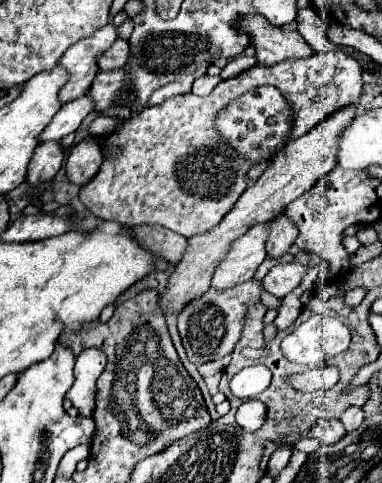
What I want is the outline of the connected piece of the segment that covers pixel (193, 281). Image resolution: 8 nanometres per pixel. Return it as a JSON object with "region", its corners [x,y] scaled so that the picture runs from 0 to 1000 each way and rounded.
{"region":[[[911,215],[906,224],[885,224],[885,232],[869,232],[838,257],[812,265],[812,273],[801,273],[801,282],[759,290],[712,327],[707,348],[670,373],[665,385],[654,385],[634,402],[634,410],[613,422],[613,431],[581,451],[581,460],[565,472],[555,472],[539,484],[503,489],[492,497],[492,518],[476,530],[471,547],[461,551],[461,563],[450,563],[450,571],[440,580],[440,600],[435,600],[429,617],[419,621],[424,642],[429,638],[450,638],[455,646],[471,646],[497,621],[529,613],[550,596],[555,563],[592,534],[592,522],[602,518],[602,505],[613,497],[623,497],[623,489],[644,484],[665,464],[707,460],[712,447],[738,443],[738,435],[764,414],[791,406],[801,393],[812,393],[812,385],[832,369],[843,369],[853,356],[864,356],[869,348],[885,344],[885,331],[880,331],[885,290],[895,286],[895,273],[906,265],[916,265],[921,248],[932,244],[932,228],[937,228],[937,215]]]}

